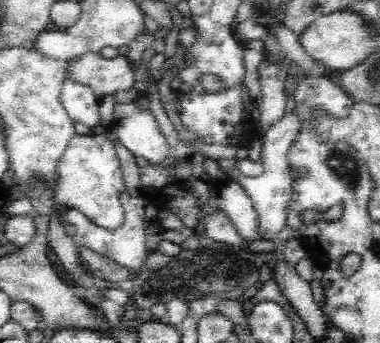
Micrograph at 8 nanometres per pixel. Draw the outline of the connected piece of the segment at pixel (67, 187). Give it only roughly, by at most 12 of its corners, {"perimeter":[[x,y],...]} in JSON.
{"perimeter":[[75,134],[53,204],[123,224],[123,170],[107,134]]}

